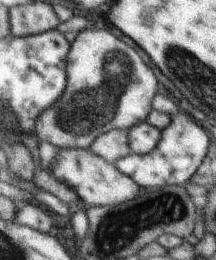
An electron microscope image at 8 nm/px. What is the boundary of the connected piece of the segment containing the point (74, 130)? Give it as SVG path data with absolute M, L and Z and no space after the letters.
M91 29L78 32L71 43L66 62L67 86L52 109L41 111L35 121L35 133L40 142L47 141L57 148L89 148L92 142L103 133L121 129L128 130L146 121L153 107L152 101L158 93L154 71L142 61L140 53L124 43L108 29Z

